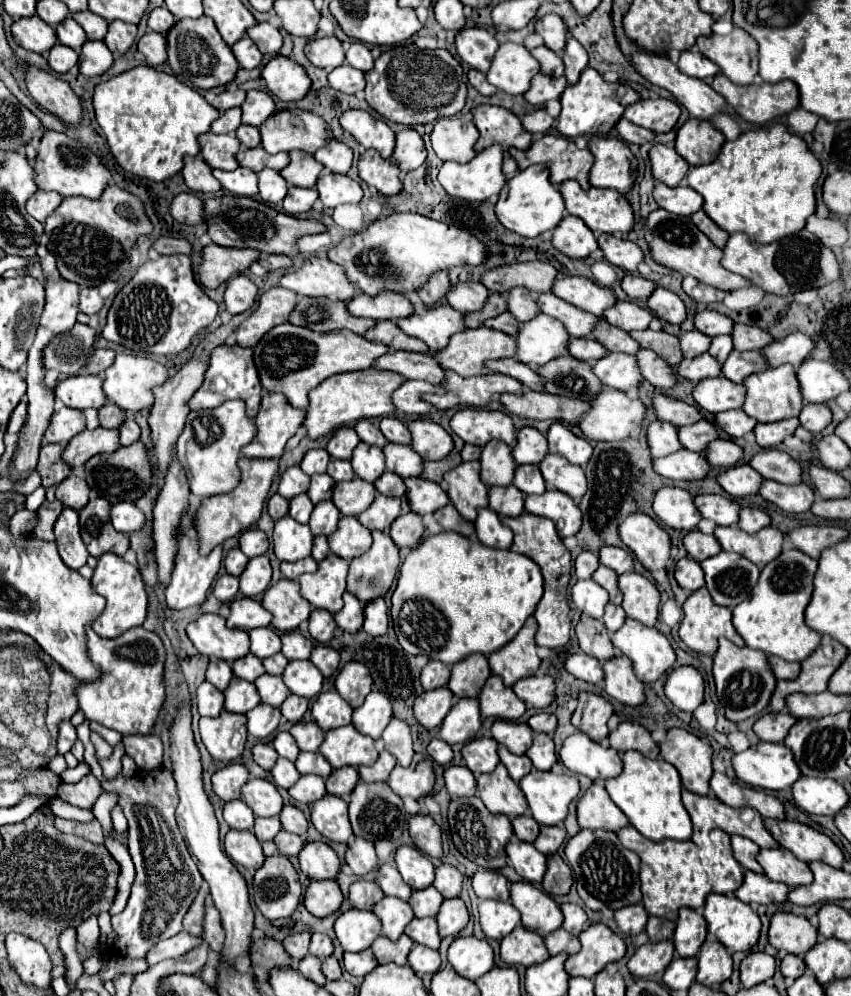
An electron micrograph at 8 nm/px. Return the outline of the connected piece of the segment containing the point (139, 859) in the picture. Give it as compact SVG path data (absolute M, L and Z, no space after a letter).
M93 767L93 773L97 773L105 791L115 791L119 795L119 807L129 821L127 847L137 871L127 907L123 913L111 917L113 931L117 933L113 947L123 957L143 959L157 941L173 937L183 929L183 917L199 891L203 877L175 823L177 789L171 771L157 767L141 771L133 779L121 775L115 781L103 779L97 767Z

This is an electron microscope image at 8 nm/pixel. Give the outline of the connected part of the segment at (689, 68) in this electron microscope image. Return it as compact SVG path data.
M695 47L681 53L677 67L679 67L685 75L697 77L697 79L703 79L703 81L711 81L711 79L721 71L713 61L709 61L705 55L701 55Z

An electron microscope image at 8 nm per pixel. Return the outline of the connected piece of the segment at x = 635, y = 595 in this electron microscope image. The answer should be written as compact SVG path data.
M629 571L619 575L619 589L623 593L621 607L625 609L627 617L653 627L657 621L657 607L659 607L659 591L657 587L643 575Z

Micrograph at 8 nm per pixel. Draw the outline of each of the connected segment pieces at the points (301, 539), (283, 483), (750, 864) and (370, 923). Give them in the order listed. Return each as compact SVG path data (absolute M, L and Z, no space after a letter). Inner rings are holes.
M285 515L285 519L279 519L275 523L273 545L279 561L299 561L311 555L313 533L309 525L301 525Z
M289 467L279 481L279 495L283 495L285 499L293 499L295 495L307 493L309 489L309 477L299 469L299 467Z
M731 835L731 845L733 845L735 859L737 859L745 869L749 869L749 871L753 871L753 873L761 873L761 865L759 865L757 859L755 859L759 847L757 847L753 841L749 841L749 839L741 837L741 835Z
M349 909L335 921L335 933L345 951L361 951L381 935L381 921L373 911Z

